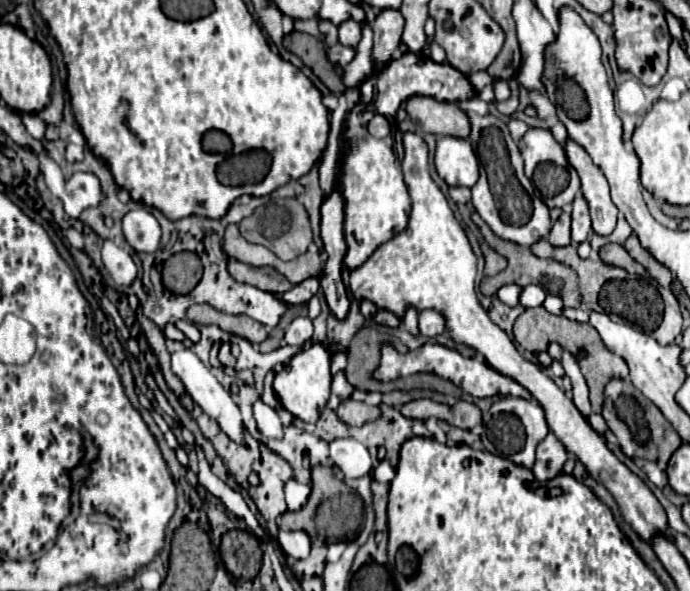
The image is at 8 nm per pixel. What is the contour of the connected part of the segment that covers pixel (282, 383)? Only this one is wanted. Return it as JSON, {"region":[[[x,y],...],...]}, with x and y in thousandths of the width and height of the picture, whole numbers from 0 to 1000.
{"region":[[[454,582],[445,592],[436,592],[422,606],[422,613],[399,636],[396,660],[413,694],[419,694],[428,707],[436,707],[439,714],[457,714],[462,707],[462,697],[477,677],[477,657],[480,657],[480,596],[471,582]]]}

